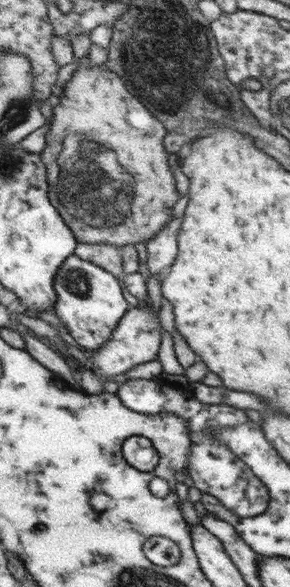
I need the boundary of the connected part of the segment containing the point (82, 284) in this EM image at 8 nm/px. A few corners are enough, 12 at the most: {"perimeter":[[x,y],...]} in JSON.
{"perimeter":[[64,264],[56,315],[88,354],[131,306],[117,277]]}

